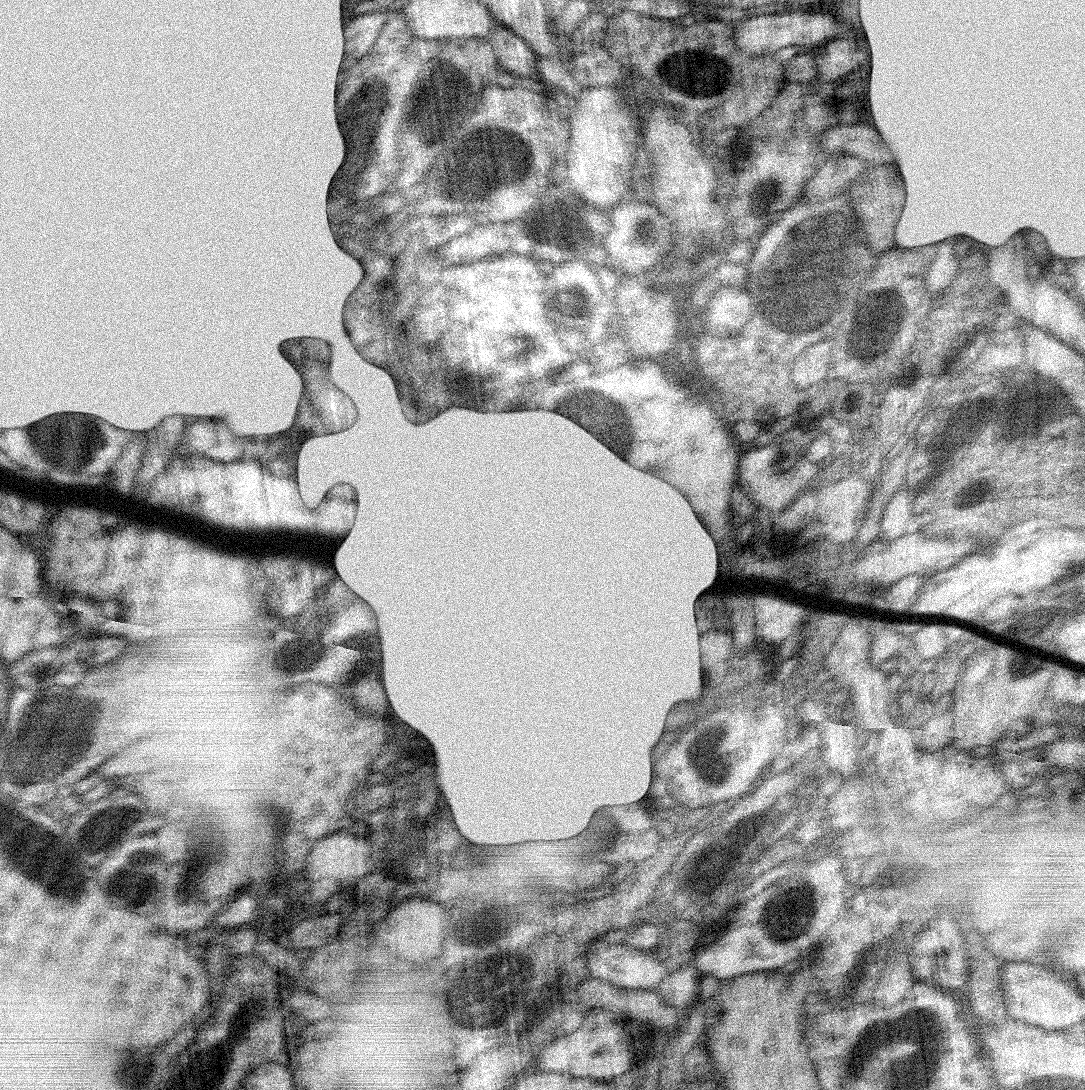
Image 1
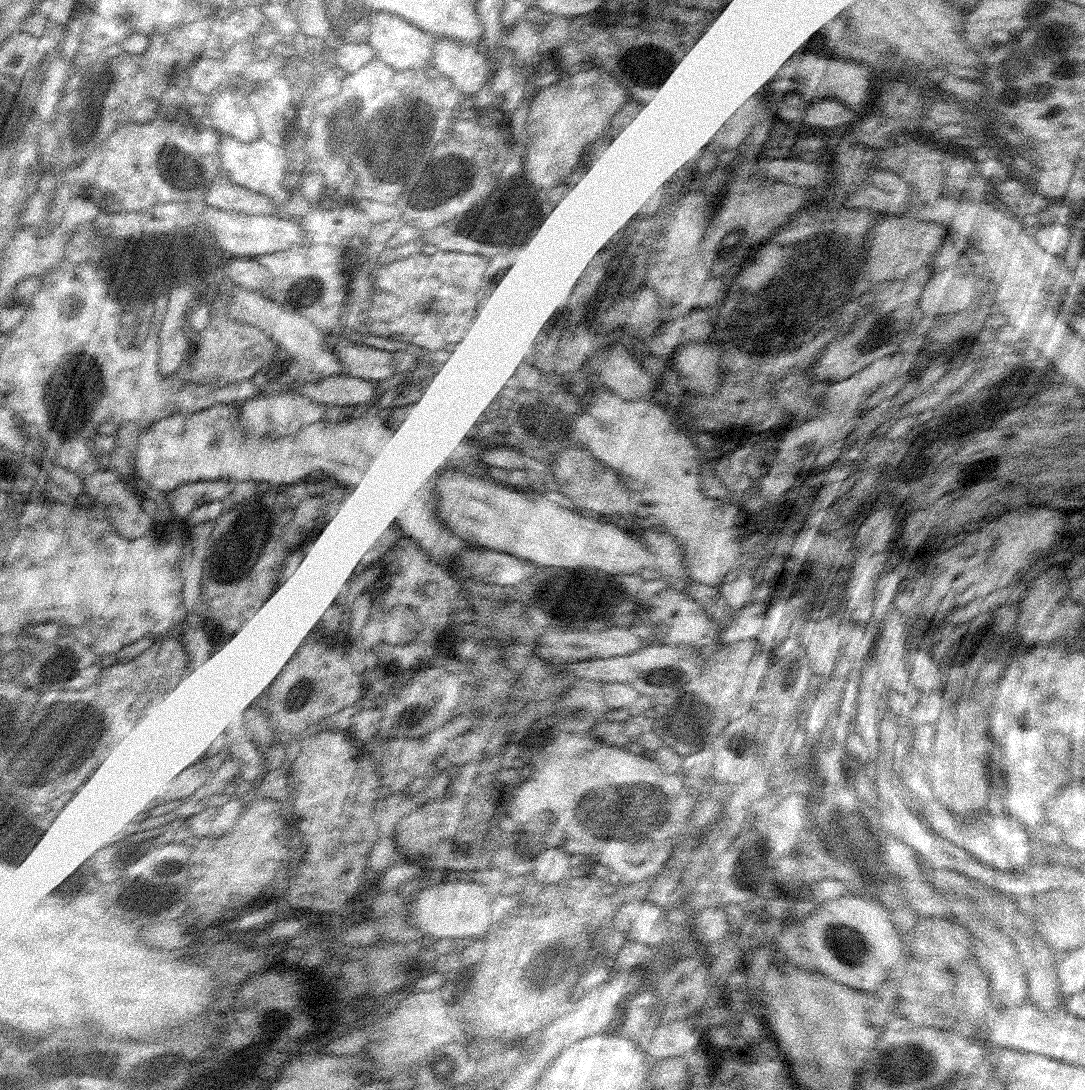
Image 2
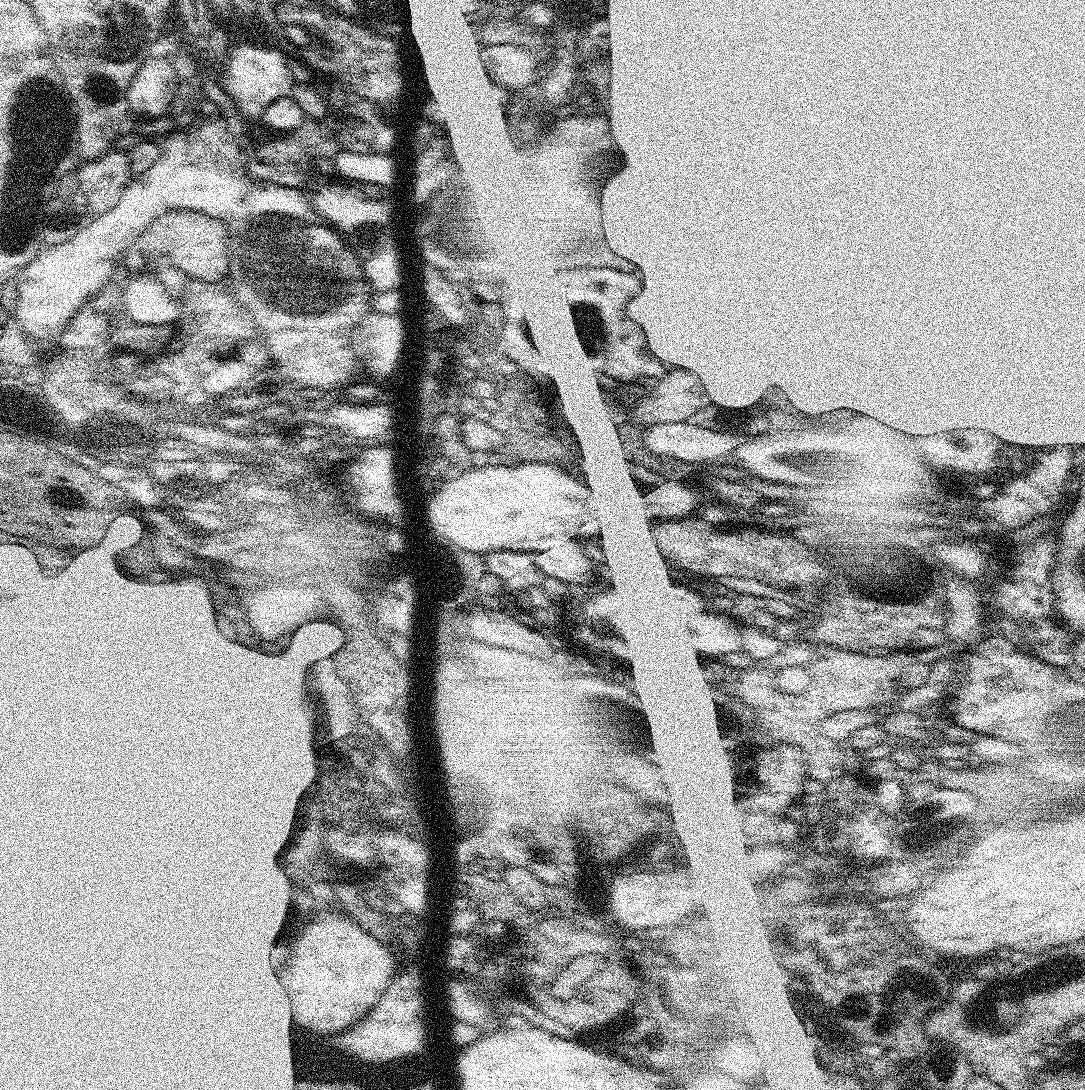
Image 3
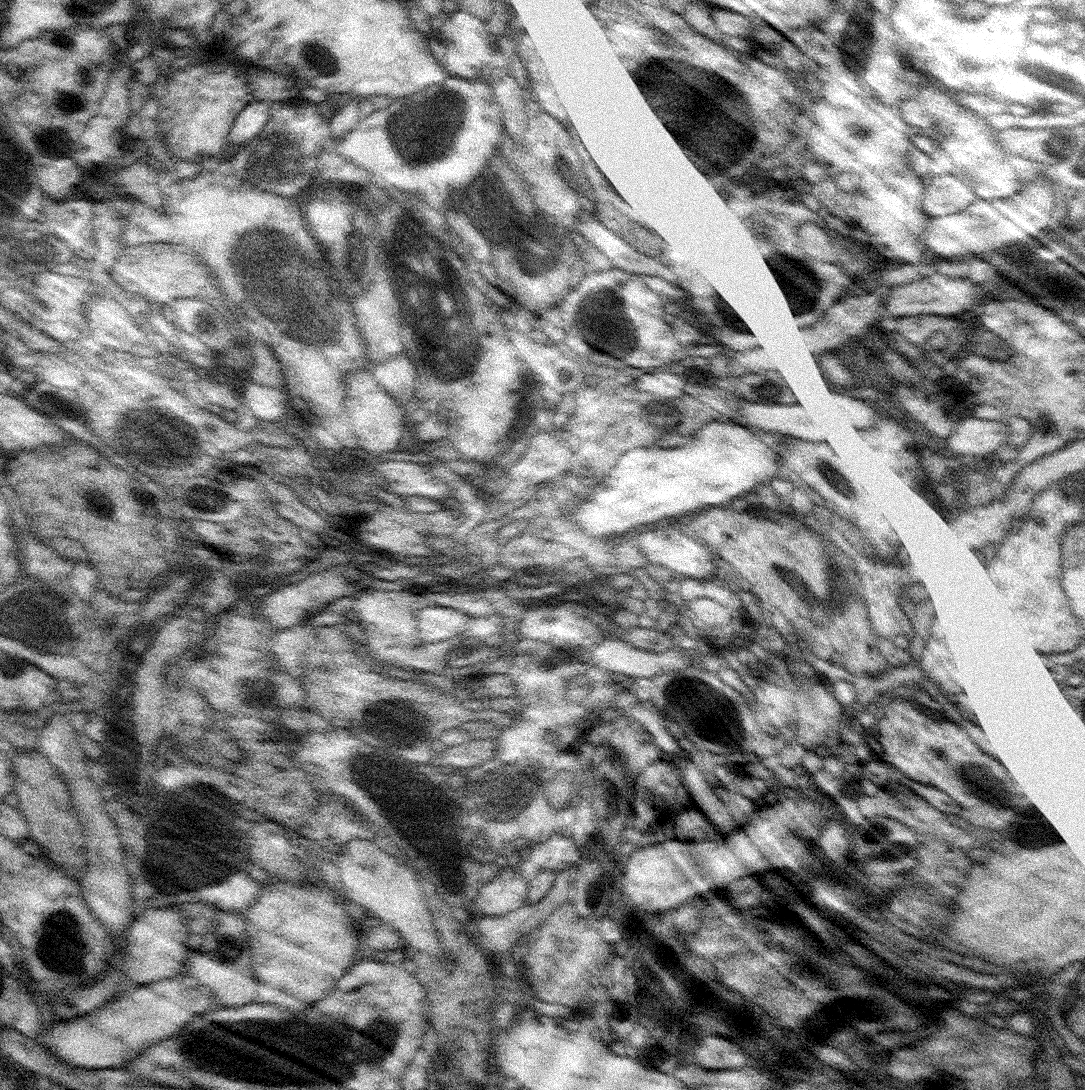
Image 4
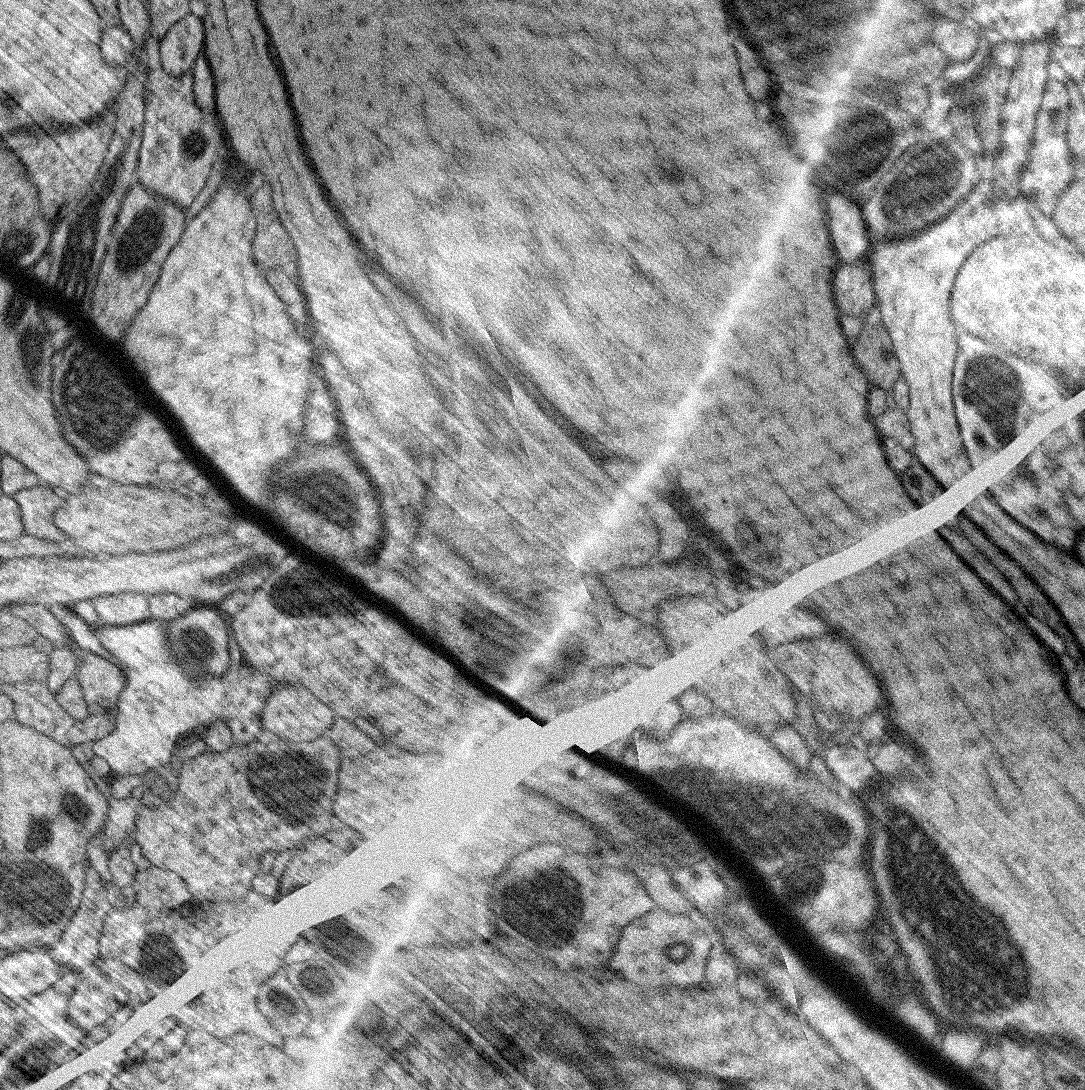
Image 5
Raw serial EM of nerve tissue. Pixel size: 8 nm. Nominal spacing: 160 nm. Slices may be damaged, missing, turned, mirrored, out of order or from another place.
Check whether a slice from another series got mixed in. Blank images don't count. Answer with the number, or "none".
5

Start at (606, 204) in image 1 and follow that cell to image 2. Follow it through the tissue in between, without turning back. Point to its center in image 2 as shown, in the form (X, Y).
(563, 118)

